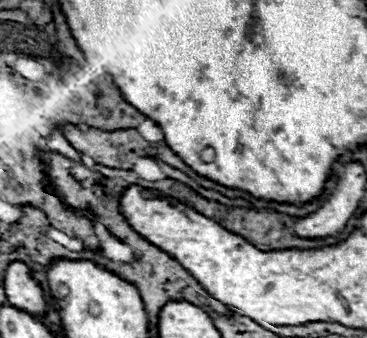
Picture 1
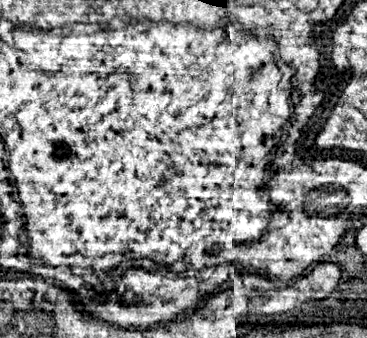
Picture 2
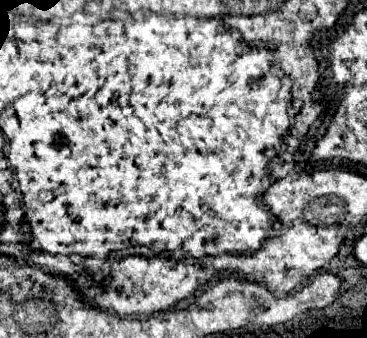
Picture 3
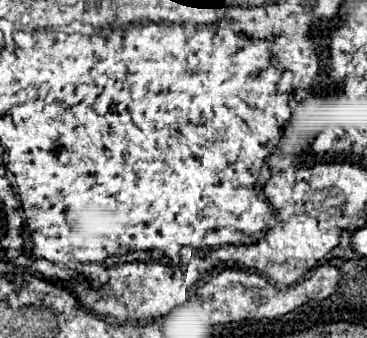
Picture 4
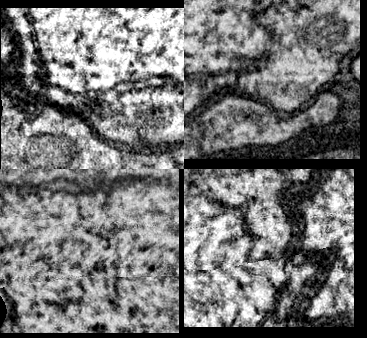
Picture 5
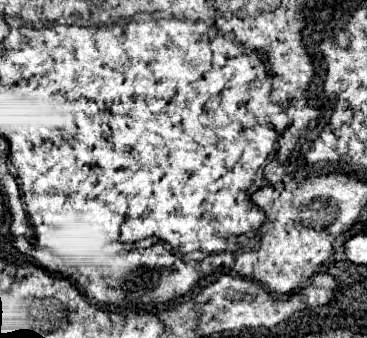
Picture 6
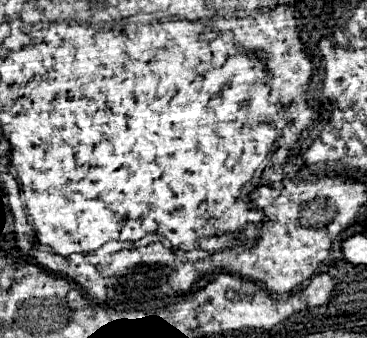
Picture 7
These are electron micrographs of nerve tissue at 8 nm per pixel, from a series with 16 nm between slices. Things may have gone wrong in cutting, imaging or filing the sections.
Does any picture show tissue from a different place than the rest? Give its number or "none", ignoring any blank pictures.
1

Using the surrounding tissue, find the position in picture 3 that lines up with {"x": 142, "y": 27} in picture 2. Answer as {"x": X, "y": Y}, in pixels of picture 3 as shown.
{"x": 141, "y": 17}

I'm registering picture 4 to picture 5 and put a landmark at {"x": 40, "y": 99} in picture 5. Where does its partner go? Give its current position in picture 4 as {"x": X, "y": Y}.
{"x": 26, "y": 270}

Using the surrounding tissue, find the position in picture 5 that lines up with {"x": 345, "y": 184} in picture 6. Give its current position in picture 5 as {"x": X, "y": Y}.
{"x": 349, "y": 3}

